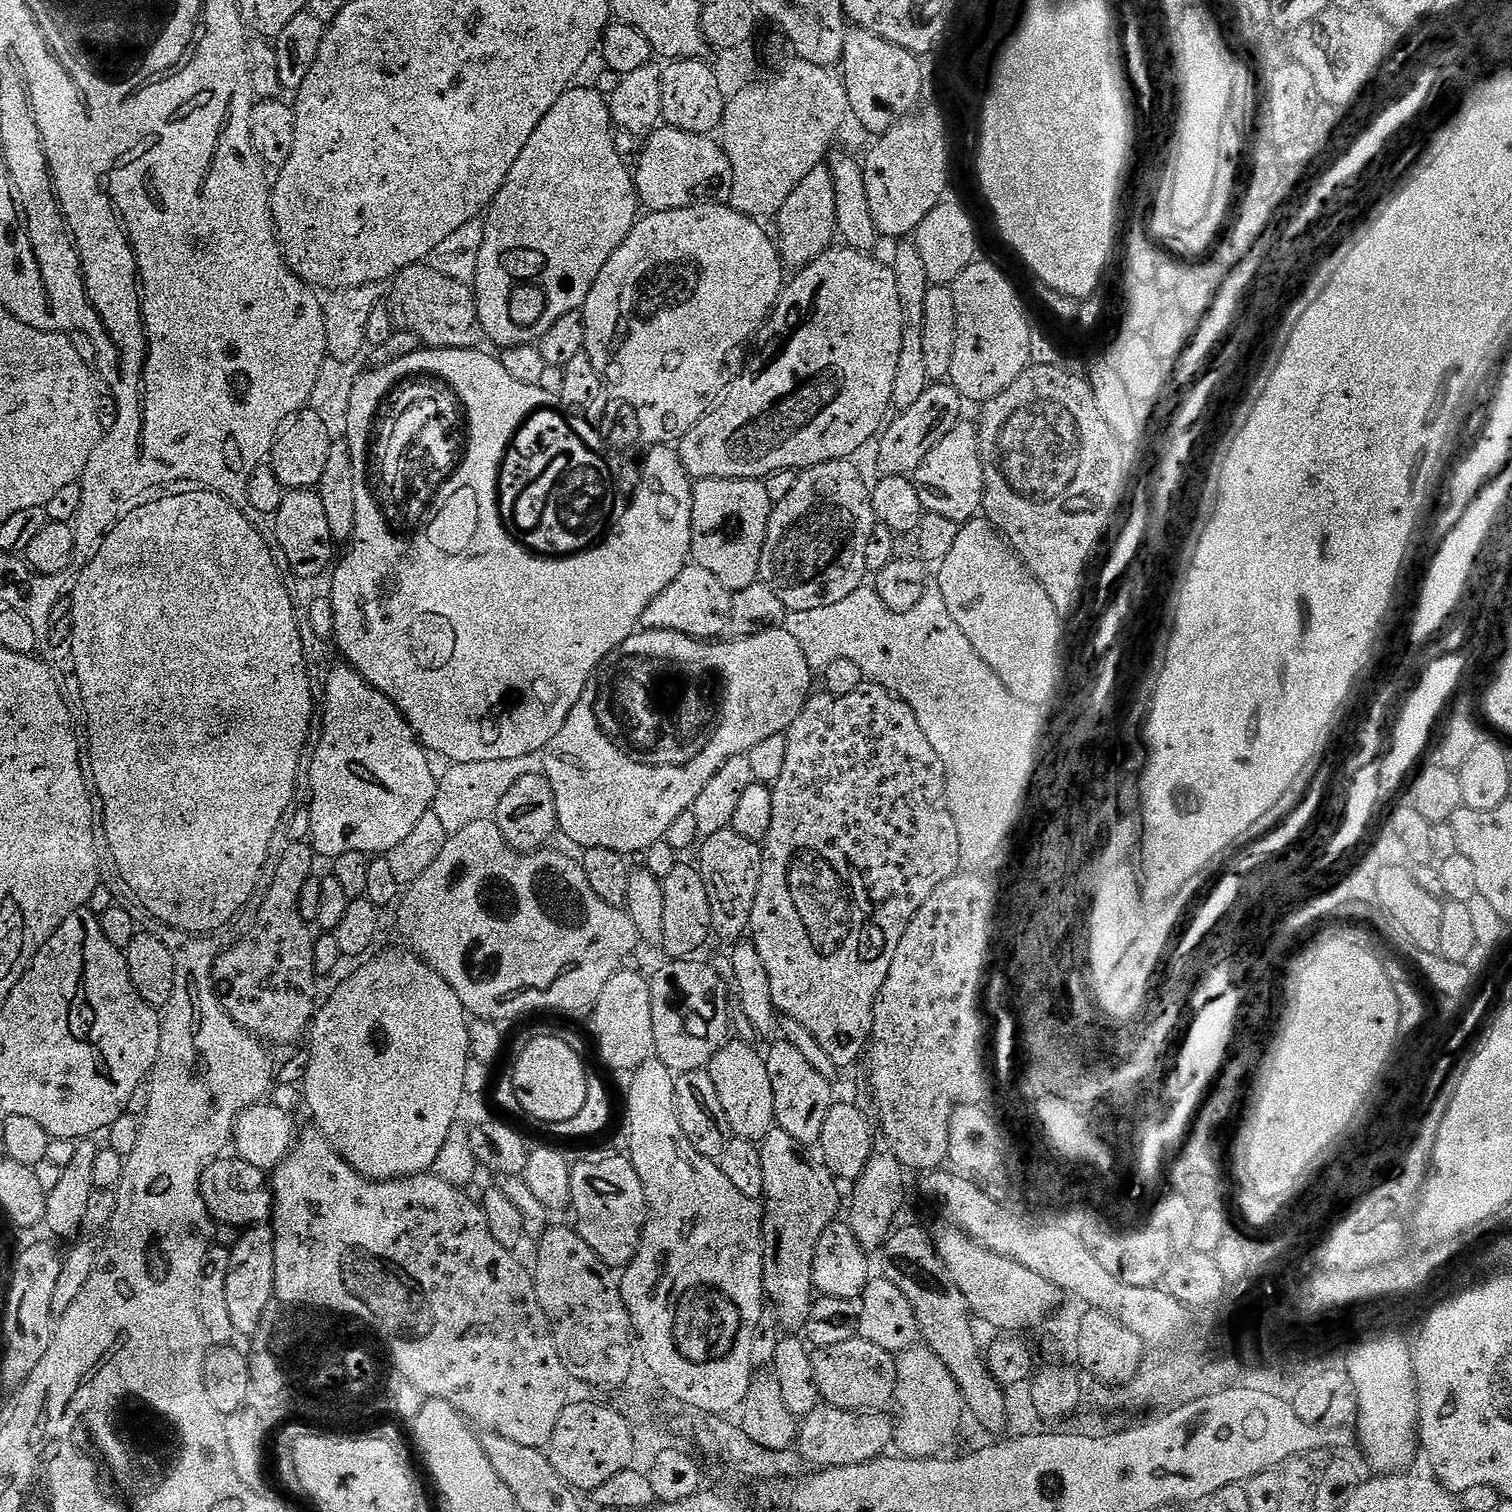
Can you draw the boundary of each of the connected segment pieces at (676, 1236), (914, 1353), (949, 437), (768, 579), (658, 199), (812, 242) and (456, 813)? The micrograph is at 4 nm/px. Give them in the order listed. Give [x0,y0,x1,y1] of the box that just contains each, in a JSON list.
[[619,1058,766,1414],[894,1346,966,1460],[914,422,984,522],[760,459,878,612],[634,127,734,213],[778,166,836,270],[432,752,545,835]]

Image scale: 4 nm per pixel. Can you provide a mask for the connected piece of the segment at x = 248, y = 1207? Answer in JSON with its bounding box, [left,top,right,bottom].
[200,1154,274,1230]

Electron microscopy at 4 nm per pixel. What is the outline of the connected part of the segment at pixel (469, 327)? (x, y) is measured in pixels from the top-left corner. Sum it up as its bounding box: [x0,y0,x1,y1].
[391,263,482,350]

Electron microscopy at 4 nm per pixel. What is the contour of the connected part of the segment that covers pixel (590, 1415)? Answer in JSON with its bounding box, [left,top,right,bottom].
[546,1402,638,1494]

